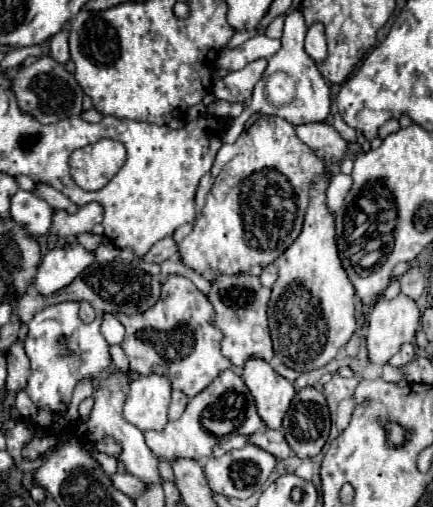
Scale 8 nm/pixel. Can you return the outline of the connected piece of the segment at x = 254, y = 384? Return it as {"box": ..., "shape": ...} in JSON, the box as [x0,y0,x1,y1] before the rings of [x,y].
{"box":[243,356,295,428],"shape":[[[251,356],[243,366],[243,382],[251,390],[259,416],[267,428],[281,428],[281,420],[295,396],[293,384],[279,376],[267,360]]]}

